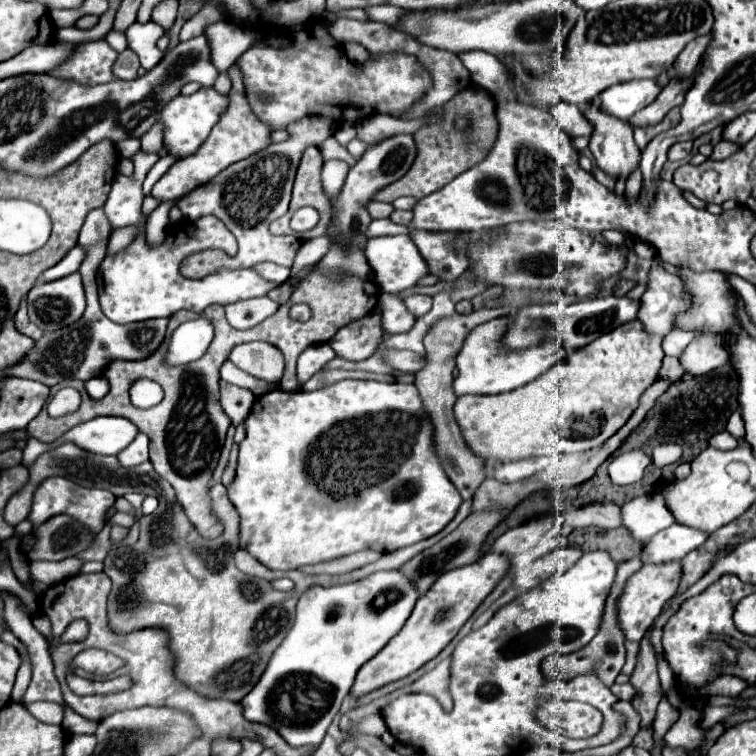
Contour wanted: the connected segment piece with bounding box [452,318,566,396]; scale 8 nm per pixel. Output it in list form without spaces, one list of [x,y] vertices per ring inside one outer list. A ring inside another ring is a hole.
[[[496,318],[496,320],[490,320],[490,322],[476,326],[468,334],[468,338],[458,354],[458,378],[452,384],[456,396],[500,394],[500,392],[516,390],[516,388],[532,382],[534,378],[538,378],[540,374],[544,374],[556,362],[566,358],[566,352],[564,352],[560,340],[546,340],[544,344],[540,344],[536,348],[508,352],[504,348],[504,344],[500,344],[500,336],[504,336],[506,332],[508,332],[508,320]]]

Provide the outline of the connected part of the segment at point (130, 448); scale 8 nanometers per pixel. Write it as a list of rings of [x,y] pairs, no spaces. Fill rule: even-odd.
[[[138,434],[116,458],[122,468],[130,468],[130,466],[138,466],[146,462],[148,460],[148,436]]]

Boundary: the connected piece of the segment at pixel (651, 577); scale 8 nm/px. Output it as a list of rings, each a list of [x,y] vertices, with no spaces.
[[[676,560],[664,564],[644,564],[640,572],[628,578],[626,590],[618,600],[618,618],[626,640],[642,640],[646,636],[654,620],[660,616],[664,604],[676,596],[678,584],[680,584],[680,562]]]

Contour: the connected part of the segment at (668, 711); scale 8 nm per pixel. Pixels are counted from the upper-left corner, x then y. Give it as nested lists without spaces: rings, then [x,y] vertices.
[[[666,697],[659,702],[656,716],[652,722],[656,746],[662,744],[664,735],[679,718],[679,711],[669,703]]]

